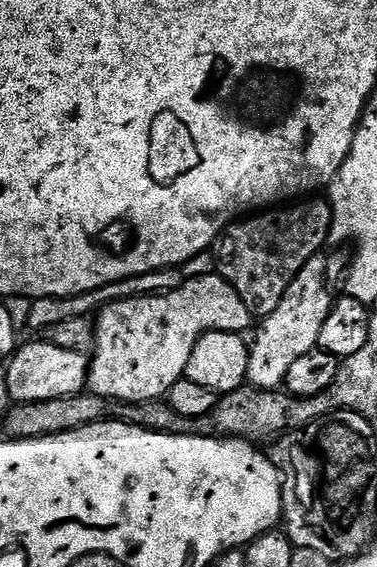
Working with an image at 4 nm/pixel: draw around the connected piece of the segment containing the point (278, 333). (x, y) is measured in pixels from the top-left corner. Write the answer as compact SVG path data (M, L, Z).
M323 251L312 255L308 263L296 275L292 287L284 291L284 299L280 299L280 307L266 317L261 318L262 330L258 338L252 341L250 362L248 363L247 382L255 389L281 390L286 383L288 367L300 359L300 355L308 355L308 351L318 348L320 327L324 327L324 319L332 311L336 300L334 288L339 288L344 277L344 265L334 257L329 257L329 252Z

